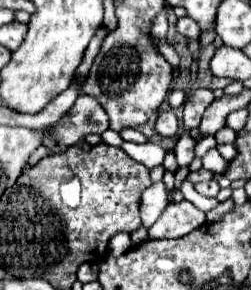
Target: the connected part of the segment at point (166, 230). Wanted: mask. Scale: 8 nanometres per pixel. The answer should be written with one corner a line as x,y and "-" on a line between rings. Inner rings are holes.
182,199
180,203
170,203
158,221
148,229
150,239
176,239
206,223
206,214
196,209
192,203

